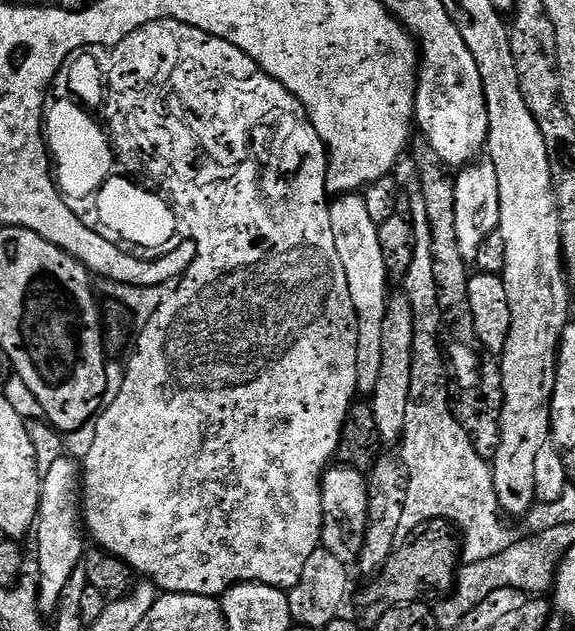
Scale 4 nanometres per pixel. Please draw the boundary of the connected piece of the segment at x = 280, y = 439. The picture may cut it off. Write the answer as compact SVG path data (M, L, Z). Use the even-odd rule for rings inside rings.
M163 18L161 20L157 20L156 22L152 22L148 26L144 26L140 30L136 30L132 34L128 34L128 38L124 38L121 43L113 45L113 48L120 52L120 56L124 56L124 60L128 60L128 64L130 64L130 66L156 66L156 62L160 62L160 60L162 60L158 54L162 54L162 52L164 52L164 54L166 54L166 58L164 58L164 60L166 60L166 70L162 72L162 68L160 68L160 76L162 76L162 74L166 74L166 72L168 72L168 70L174 66L174 62L176 62L176 56L178 56L178 44L182 44L182 66L188 66L186 62L192 62L192 64L196 64L196 66L210 66L208 70L202 70L202 72L200 72L200 76L194 76L194 80L190 80L190 76L184 76L184 72L182 72L182 74L180 74L180 82L176 82L176 84L180 84L184 90L180 90L180 94L176 92L176 96L180 96L180 104L184 104L186 108L188 108L188 98L190 98L190 102L192 102L192 100L194 100L194 96L198 96L198 108L200 108L198 112L202 112L202 116L204 116L204 118L210 118L210 146L214 148L214 152L210 152L210 154L217 157L217 160L225 160L226 162L229 162L237 158L237 154L232 154L232 152L228 152L228 150L224 152L218 148L218 146L222 146L222 144L230 146L232 150L237 148L234 144L226 144L226 140L224 139L226 136L226 128L228 128L228 132L230 132L230 126L232 126L232 124L230 124L230 116L232 116L232 114L230 114L230 110L232 110L235 105L237 105L240 110L237 112L238 117L242 119L247 118L248 113L251 110L277 109L279 111L283 111L286 114L279 124L279 127L283 132L283 139L280 140L282 147L277 147L276 149L275 164L278 165L278 173L272 174L271 171L267 172L266 180L264 180L264 186L262 186L262 192L260 192L260 194L256 192L256 196L254 196L254 198L250 198L250 200L254 202L254 206L250 204L250 206L246 206L246 208L244 208L244 204L232 204L232 206L236 206L236 208L232 208L232 212L228 212L230 208L224 205L222 209L222 211L224 211L223 214L218 214L218 216L222 216L223 218L222 222L218 222L218 224L220 224L220 226L223 228L218 228L218 230L216 230L218 234L211 233L203 238L201 245L198 248L196 258L192 262L192 265L189 266L188 270L183 273L183 276L181 277L179 282L179 289L176 290L176 292L172 294L172 296L168 298L167 301L164 301L164 303L159 306L159 309L156 310L155 314L152 315L152 318L148 324L137 333L136 343L133 345L132 351L128 356L128 359L130 358L130 365L128 365L126 368L126 381L123 382L122 389L120 389L119 392L115 394L114 401L112 401L111 404L109 401L109 403L107 403L105 407L101 409L100 415L97 417L97 419L93 421L94 425L96 426L96 438L93 439L92 450L89 451L86 458L84 459L84 467L82 468L82 515L84 517L84 528L88 533L89 539L91 536L91 538L94 539L93 543L97 545L97 547L101 548L103 552L112 556L117 556L119 560L123 560L124 563L126 563L130 569L137 573L139 577L145 578L147 581L149 581L149 583L156 585L163 593L166 594L177 594L180 596L212 596L218 598L221 597L222 593L227 592L229 588L236 586L237 584L267 584L273 588L289 590L296 586L296 582L300 582L300 574L304 570L304 562L308 562L308 558L312 558L312 554L321 545L322 473L325 472L327 468L331 467L332 461L335 459L336 453L338 451L338 443L340 442L340 434L342 433L342 427L344 426L344 422L347 420L347 418L350 417L350 405L355 403L356 393L358 392L358 383L356 382L358 319L356 318L356 306L352 306L352 294L348 294L348 274L344 274L344 262L340 262L340 254L336 254L336 238L332 238L330 193L327 190L329 156L326 152L326 145L320 138L320 134L316 134L316 130L311 127L309 121L307 121L306 112L303 110L300 101L297 100L295 96L284 87L284 85L282 85L280 82L276 82L270 75L268 75L266 72L263 72L262 68L260 65L258 65L258 63L256 63L256 61L254 61L252 58L248 58L236 46L232 46L232 42L224 42L220 38L216 38L204 30L193 28L192 26L188 26L179 20Z

